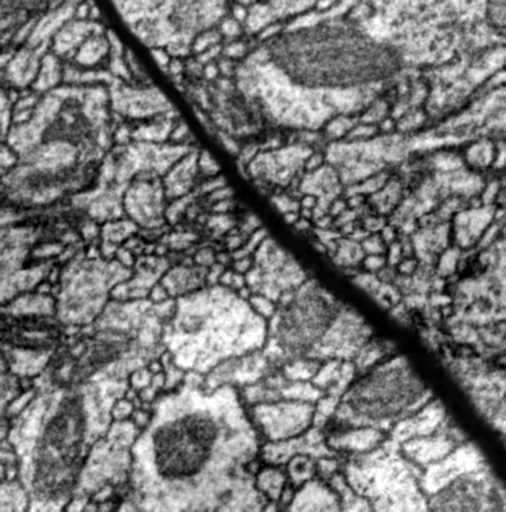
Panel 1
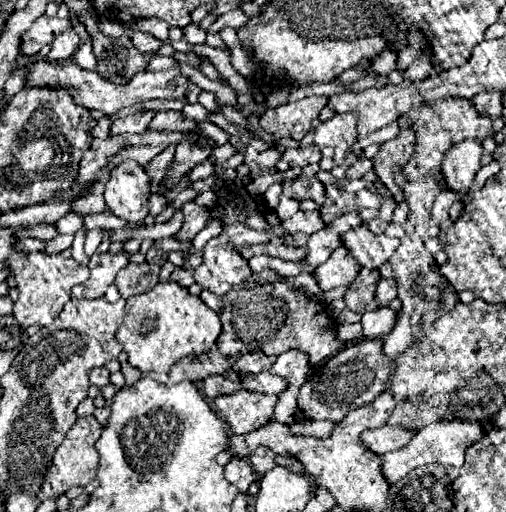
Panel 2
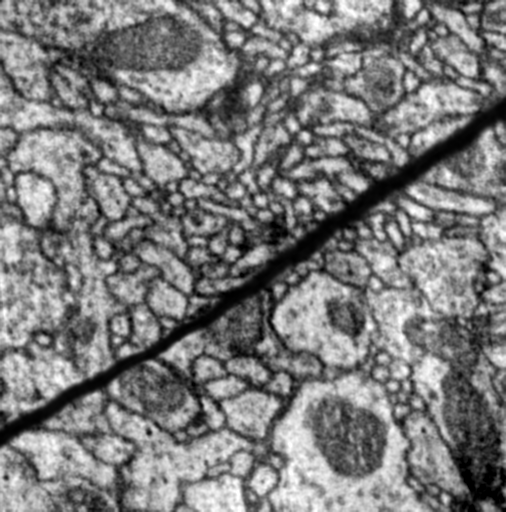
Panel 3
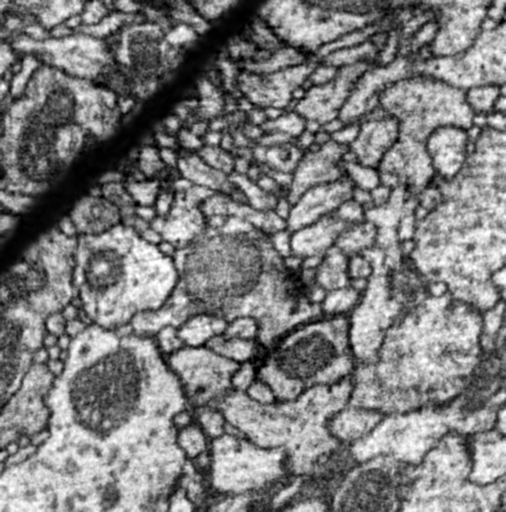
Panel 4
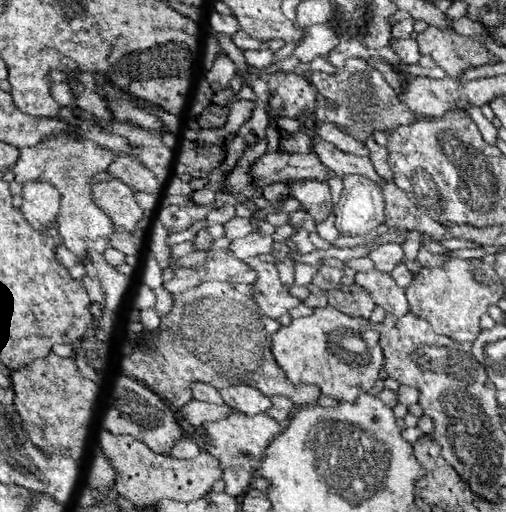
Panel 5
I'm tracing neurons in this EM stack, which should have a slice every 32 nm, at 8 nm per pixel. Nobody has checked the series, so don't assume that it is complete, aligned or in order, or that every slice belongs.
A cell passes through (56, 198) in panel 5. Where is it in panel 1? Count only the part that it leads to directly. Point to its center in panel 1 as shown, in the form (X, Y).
(470, 222)

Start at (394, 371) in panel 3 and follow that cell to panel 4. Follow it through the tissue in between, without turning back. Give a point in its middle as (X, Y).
(57, 323)

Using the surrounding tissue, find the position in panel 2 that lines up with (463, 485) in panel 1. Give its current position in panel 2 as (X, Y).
(420, 474)

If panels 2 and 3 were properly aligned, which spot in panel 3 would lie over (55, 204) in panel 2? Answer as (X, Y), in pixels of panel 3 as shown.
(427, 188)

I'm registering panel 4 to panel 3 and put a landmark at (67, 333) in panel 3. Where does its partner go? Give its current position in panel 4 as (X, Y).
(413, 280)

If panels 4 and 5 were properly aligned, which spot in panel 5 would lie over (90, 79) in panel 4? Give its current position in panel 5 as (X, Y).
(414, 115)

